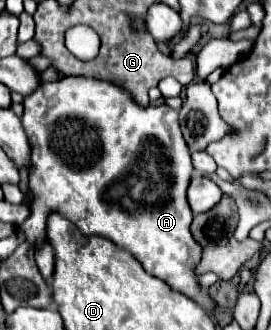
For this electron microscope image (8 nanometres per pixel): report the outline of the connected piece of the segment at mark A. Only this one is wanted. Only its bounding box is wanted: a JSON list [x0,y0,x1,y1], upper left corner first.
[21,76,217,314]

